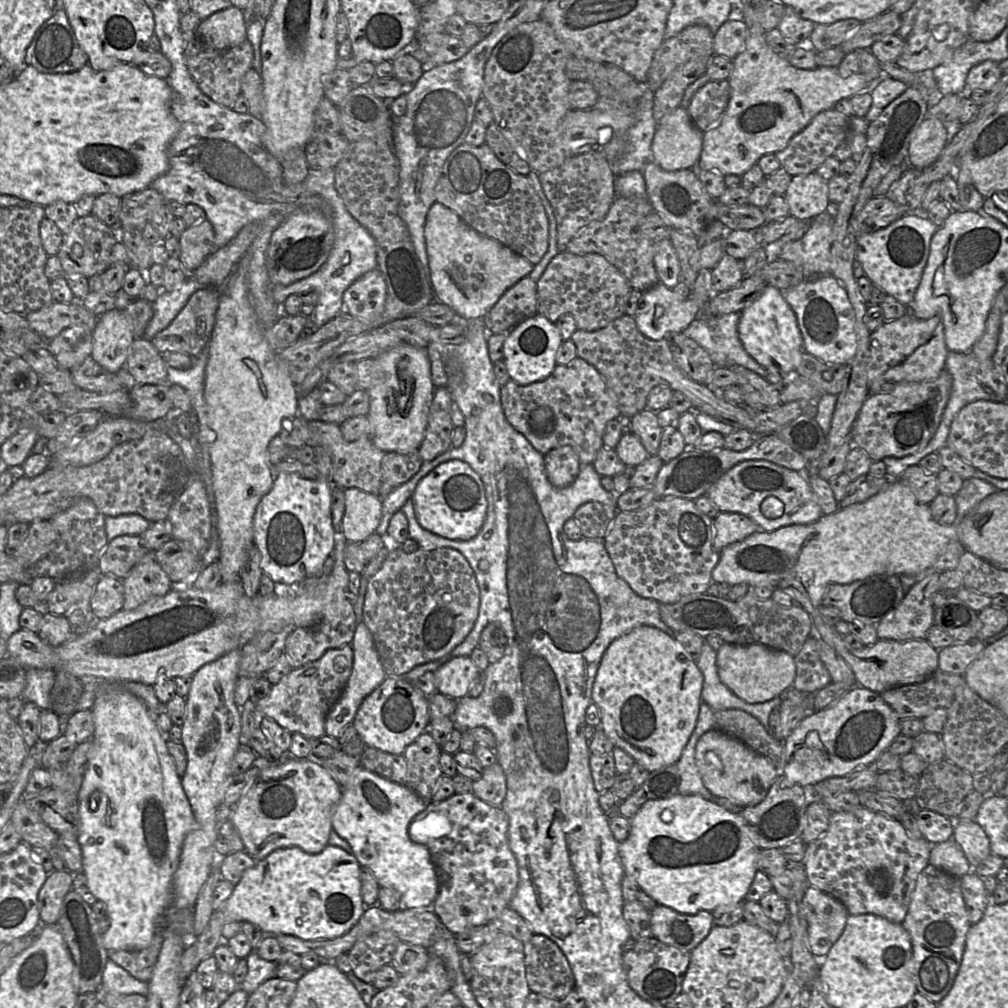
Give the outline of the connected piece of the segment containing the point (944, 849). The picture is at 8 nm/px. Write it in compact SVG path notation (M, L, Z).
M952 838L932 845L929 863L955 877L962 877L972 870L962 849Z

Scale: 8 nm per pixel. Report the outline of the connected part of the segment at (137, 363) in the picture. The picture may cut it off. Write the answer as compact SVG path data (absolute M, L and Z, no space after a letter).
M143 336L134 339L126 360L126 369L137 384L163 384L167 382L164 355Z

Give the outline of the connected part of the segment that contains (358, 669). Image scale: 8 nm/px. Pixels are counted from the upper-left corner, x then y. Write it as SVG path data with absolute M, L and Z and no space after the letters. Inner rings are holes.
M363 621L357 624L351 645L353 649L351 675L340 698L333 705L325 720L325 734L337 740L346 726L353 722L364 699L378 688L386 678L385 670L375 648L373 636Z

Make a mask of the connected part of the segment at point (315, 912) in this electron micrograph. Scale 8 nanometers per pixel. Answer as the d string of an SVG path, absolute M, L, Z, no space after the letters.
M327 845L318 854L306 853L299 847L280 848L257 861L243 873L231 896L214 911L203 933L187 942L181 958L181 988L199 963L213 955L215 948L222 943L222 928L226 923L248 921L257 925L265 934L293 935L303 940L333 939L349 931L367 907L361 897L360 867L353 854L332 845Z

